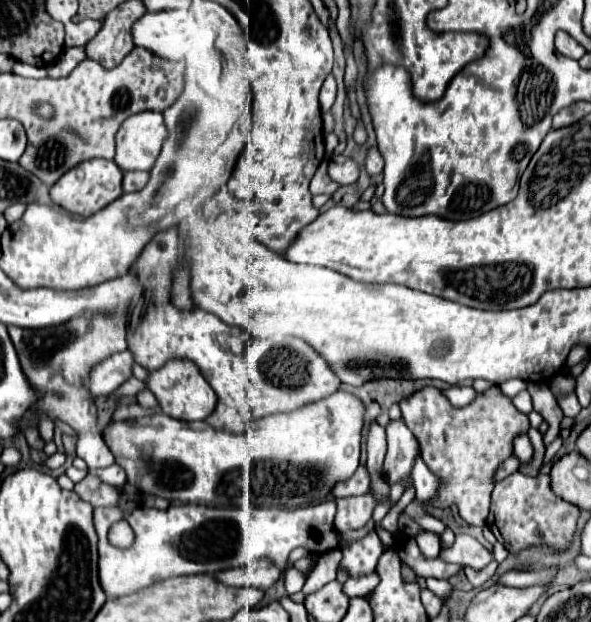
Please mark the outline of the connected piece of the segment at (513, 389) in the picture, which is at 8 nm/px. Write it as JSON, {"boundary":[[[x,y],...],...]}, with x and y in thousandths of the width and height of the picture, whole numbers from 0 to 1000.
{"boundary":[[[863,609],[846,617],[844,622],[853,633],[863,640],[868,640],[883,627],[890,627],[890,614],[880,609]]]}

